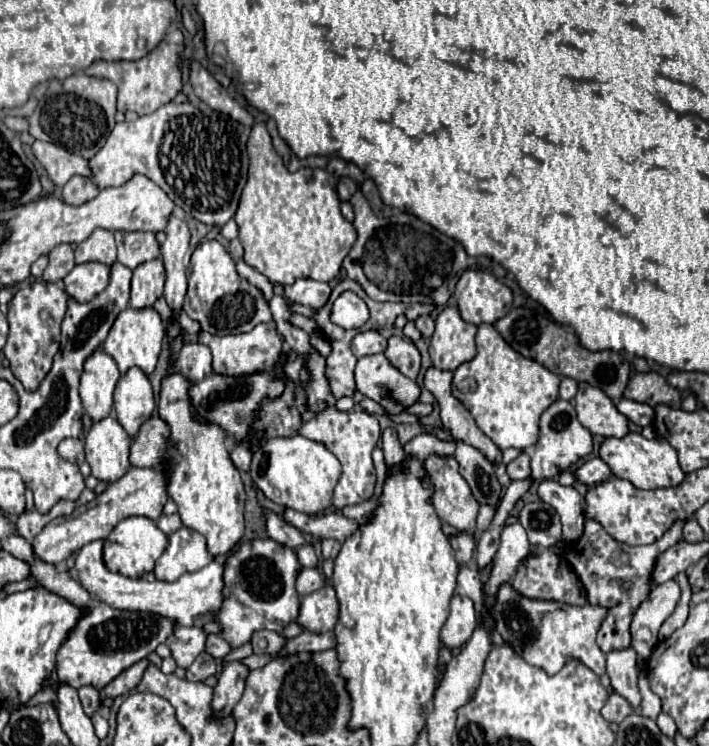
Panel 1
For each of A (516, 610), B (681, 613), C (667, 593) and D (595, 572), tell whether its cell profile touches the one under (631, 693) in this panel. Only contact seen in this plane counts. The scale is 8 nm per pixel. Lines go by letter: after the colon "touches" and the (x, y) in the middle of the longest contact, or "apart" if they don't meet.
A: touches (605, 664)
B: apart
C: touches (635, 651)
D: touches (617, 648)

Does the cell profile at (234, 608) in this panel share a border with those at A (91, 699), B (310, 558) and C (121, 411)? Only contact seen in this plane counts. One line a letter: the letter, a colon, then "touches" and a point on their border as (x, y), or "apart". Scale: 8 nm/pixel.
A: apart
B: touches (298, 558)
C: apart

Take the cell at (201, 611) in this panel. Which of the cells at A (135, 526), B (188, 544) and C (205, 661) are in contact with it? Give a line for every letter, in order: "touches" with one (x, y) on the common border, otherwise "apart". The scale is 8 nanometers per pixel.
A: touches (112, 570)
B: touches (186, 572)
C: apart

